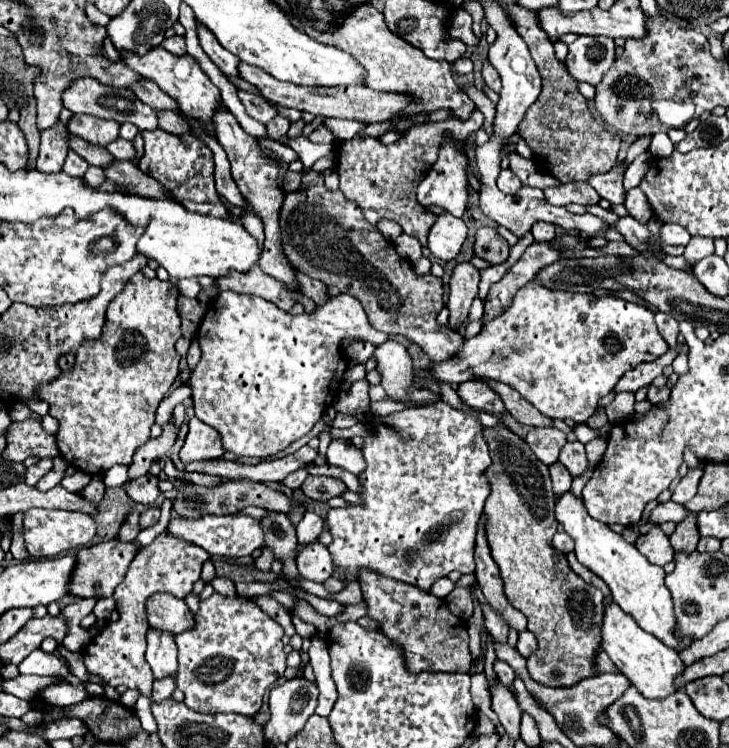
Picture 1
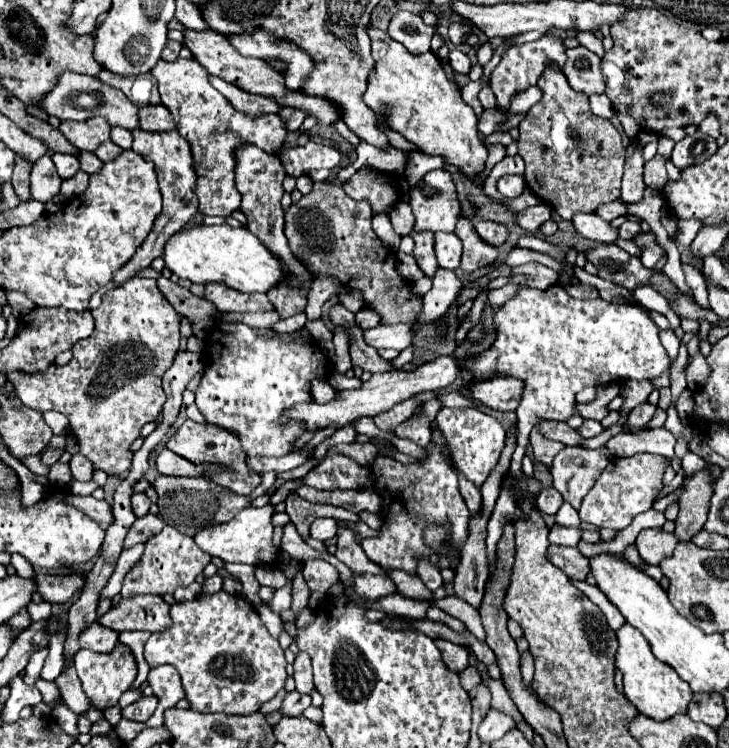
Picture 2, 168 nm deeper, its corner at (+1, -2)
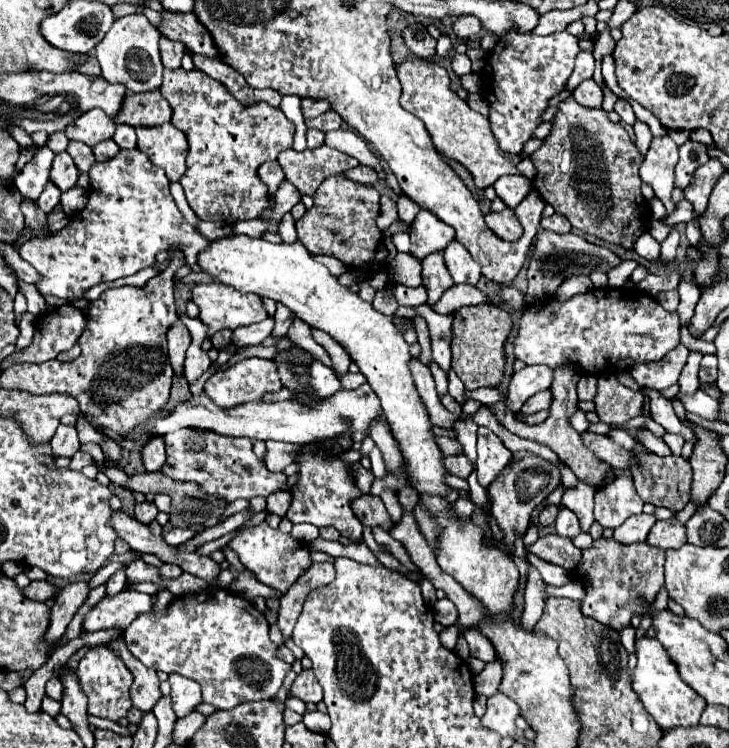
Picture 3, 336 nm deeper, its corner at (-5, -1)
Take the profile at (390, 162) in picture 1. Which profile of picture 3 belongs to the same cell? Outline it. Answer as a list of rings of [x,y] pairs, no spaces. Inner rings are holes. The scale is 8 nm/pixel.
[[[443,252],[429,254],[423,260],[423,284],[429,292],[429,306],[433,306],[449,286],[453,286],[453,278],[449,276],[447,266],[443,262]]]

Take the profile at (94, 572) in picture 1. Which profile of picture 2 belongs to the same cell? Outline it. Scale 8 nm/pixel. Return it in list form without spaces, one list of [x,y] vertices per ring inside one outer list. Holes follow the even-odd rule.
[[[39,573],[35,575],[35,585],[37,593],[41,595],[43,601],[49,603],[69,603],[77,591],[85,585],[83,575],[47,575]]]

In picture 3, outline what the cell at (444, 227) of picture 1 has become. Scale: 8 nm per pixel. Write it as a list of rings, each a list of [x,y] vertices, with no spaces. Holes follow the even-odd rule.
[[[457,240],[449,242],[449,246],[447,246],[445,264],[447,264],[447,270],[449,270],[451,278],[457,284],[473,284],[475,286],[479,276],[481,276],[479,264],[471,258],[467,248]]]

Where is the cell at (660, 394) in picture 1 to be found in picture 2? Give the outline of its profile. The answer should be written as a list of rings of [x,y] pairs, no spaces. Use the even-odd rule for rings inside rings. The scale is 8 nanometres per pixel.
[[[641,403],[639,407],[635,407],[631,413],[629,413],[629,419],[627,419],[627,427],[631,427],[631,429],[627,429],[629,433],[641,433],[645,427],[647,427],[647,423],[651,421],[651,417],[653,417],[653,413],[655,413],[655,407],[651,405],[651,403]]]

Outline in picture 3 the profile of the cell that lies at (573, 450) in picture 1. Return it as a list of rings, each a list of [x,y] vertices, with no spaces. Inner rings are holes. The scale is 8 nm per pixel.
[[[579,482],[575,488],[567,488],[561,498],[561,504],[577,514],[583,532],[587,532],[591,524],[595,522],[593,520],[593,494],[595,494],[595,486]]]

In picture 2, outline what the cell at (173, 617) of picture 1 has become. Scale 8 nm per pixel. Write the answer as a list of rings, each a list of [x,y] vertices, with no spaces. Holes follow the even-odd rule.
[[[135,595],[113,605],[97,619],[103,627],[121,631],[161,631],[169,627],[169,605],[159,595]]]

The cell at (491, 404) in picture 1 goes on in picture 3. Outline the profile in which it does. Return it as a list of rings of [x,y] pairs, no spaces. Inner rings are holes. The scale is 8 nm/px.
[[[525,366],[517,370],[509,382],[505,404],[511,412],[517,414],[517,410],[523,406],[527,398],[533,394],[547,390],[553,382],[553,372],[547,366]]]

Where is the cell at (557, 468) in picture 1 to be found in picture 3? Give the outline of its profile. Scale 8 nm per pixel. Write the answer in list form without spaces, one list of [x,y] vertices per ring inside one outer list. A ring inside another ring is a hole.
[[[557,504],[545,506],[545,508],[541,510],[541,514],[539,514],[539,526],[549,526],[549,524],[553,524],[555,518],[557,518],[557,514],[559,514],[559,506],[557,506]]]

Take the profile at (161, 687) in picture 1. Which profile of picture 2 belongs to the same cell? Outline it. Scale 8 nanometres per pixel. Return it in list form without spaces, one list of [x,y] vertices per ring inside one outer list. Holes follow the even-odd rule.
[[[151,695],[151,697],[141,697],[137,703],[133,703],[133,705],[129,705],[129,707],[123,709],[123,717],[131,719],[131,721],[145,723],[145,721],[153,715],[155,707],[157,707],[157,697],[155,697],[155,695]]]

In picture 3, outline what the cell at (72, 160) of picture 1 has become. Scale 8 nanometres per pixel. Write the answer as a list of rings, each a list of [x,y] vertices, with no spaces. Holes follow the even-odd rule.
[[[67,152],[57,154],[51,168],[51,180],[61,188],[61,192],[73,188],[77,182],[77,176],[79,176],[79,170],[73,164],[73,158]]]

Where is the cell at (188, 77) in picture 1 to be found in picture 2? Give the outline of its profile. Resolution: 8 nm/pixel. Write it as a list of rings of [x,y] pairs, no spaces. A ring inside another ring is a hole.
[[[179,57],[173,63],[161,59],[151,75],[157,79],[161,103],[171,111],[177,131],[191,145],[193,169],[197,173],[195,195],[199,201],[199,211],[203,215],[229,217],[241,203],[241,195],[235,187],[235,151],[243,143],[251,143],[265,153],[275,155],[287,137],[285,121],[277,113],[247,115],[233,109],[233,105],[211,87],[209,73],[195,59]]]

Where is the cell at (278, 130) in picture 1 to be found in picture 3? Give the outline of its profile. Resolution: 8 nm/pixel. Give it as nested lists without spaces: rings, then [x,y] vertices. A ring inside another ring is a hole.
[[[303,98],[301,100],[301,112],[303,112],[303,116],[307,120],[317,118],[317,116],[321,116],[327,110],[329,110],[329,104],[323,102],[323,100],[313,100],[313,98]]]

